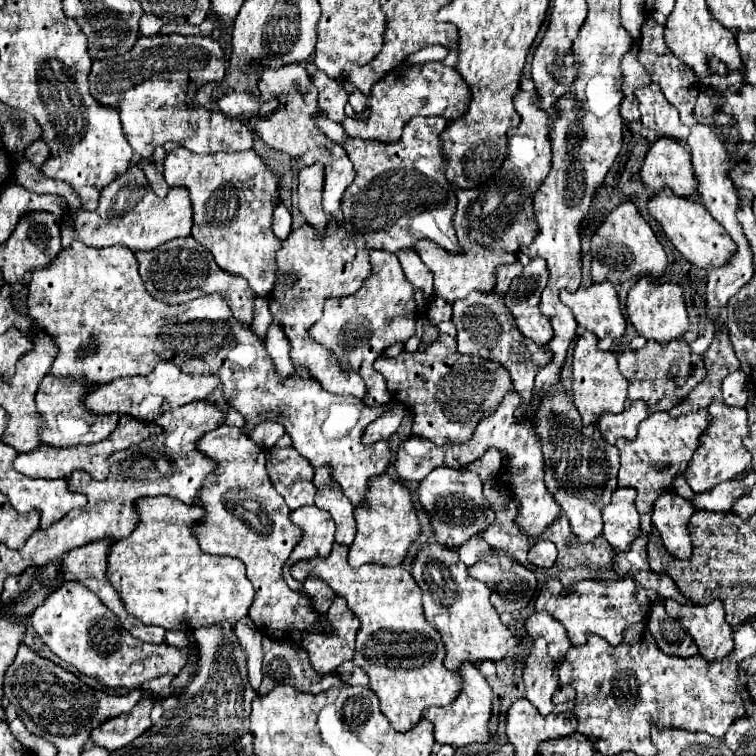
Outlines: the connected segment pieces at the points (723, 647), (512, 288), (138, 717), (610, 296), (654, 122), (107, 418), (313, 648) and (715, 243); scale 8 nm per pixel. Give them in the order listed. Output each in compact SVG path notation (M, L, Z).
M661 600L661 604L665 606L669 616L679 620L687 628L687 632L691 634L691 638L699 646L699 654L703 654L707 660L721 660L733 650L733 636L731 636L733 628L725 622L723 602L713 600L707 606L695 606L695 604L693 606L683 606L683 604L675 602L675 600Z
M531 260L523 274L517 276L507 290L505 306L511 310L515 324L523 336L545 346L553 338L549 320L539 312L539 296L547 284L547 270L543 260Z
M141 700L131 712L121 714L117 718L111 718L103 722L99 728L91 730L91 740L95 746L107 748L107 750L119 750L133 742L137 736L141 736L145 730L151 728L151 700Z
M593 284L589 288L579 288L577 292L561 292L561 302L569 306L575 320L597 338L621 338L625 334L625 318L621 316L621 306L613 284Z
M655 82L635 90L635 96L641 110L641 122L645 128L655 130L659 136L673 138L677 142L687 140L689 128L681 122L677 108L663 96L661 88Z
M45 376L39 384L35 404L39 416L39 438L51 446L73 446L73 444L95 444L105 440L111 430L117 426L117 414L91 414L81 406L81 396L87 392L91 384L83 380L69 380L69 378L53 378Z
M335 598L331 608L325 612L325 620L331 630L307 632L307 636L301 640L301 646L309 652L309 660L315 672L331 674L341 662L353 658L359 620L347 608L343 598Z
M661 188L655 192L647 202L649 214L661 224L665 236L673 242L673 246L697 268L709 268L709 266L721 266L725 264L731 254L735 252L735 242L725 232L725 228L707 212L707 208L701 202L679 198L669 188Z

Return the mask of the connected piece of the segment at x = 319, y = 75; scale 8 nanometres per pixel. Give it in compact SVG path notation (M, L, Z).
M315 72L313 76L313 84L319 90L319 108L323 110L323 114L335 122L343 122L345 120L345 104L347 104L347 92L343 90L343 84L339 84L337 80L331 80L325 72Z

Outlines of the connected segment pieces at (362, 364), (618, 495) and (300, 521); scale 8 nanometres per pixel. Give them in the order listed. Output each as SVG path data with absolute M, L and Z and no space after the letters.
M371 250L369 258L371 258L371 270L369 270L367 280L359 288L359 292L355 292L353 296L343 296L343 298L327 298L325 300L323 318L309 328L309 336L315 342L319 342L323 348L327 348L339 360L339 366L343 366L347 370L353 370L353 366L363 368L363 380L365 380L365 386L367 386L363 402L367 406L383 406L383 404L391 402L391 394L387 392L383 376L379 376L379 372L373 370L373 362L391 344L395 344L395 342L407 342L413 336L417 308L415 308L415 300L413 300L413 288L411 288L409 280L405 278L403 268L401 268L397 256L391 254L391 252L383 252L383 250Z
M617 488L611 502L603 508L603 536L613 550L627 552L639 536L639 512L635 508L635 488Z
M303 506L291 510L289 516L291 522L301 528L303 536L301 542L295 546L295 553L291 553L283 567L283 579L292 590L302 591L302 583L291 576L289 568L299 560L327 556L327 552L331 552L331 544L335 536L335 522L331 520L329 512L323 512L317 506Z

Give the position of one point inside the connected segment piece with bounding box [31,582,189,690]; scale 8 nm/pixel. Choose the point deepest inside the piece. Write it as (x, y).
(73, 622)

